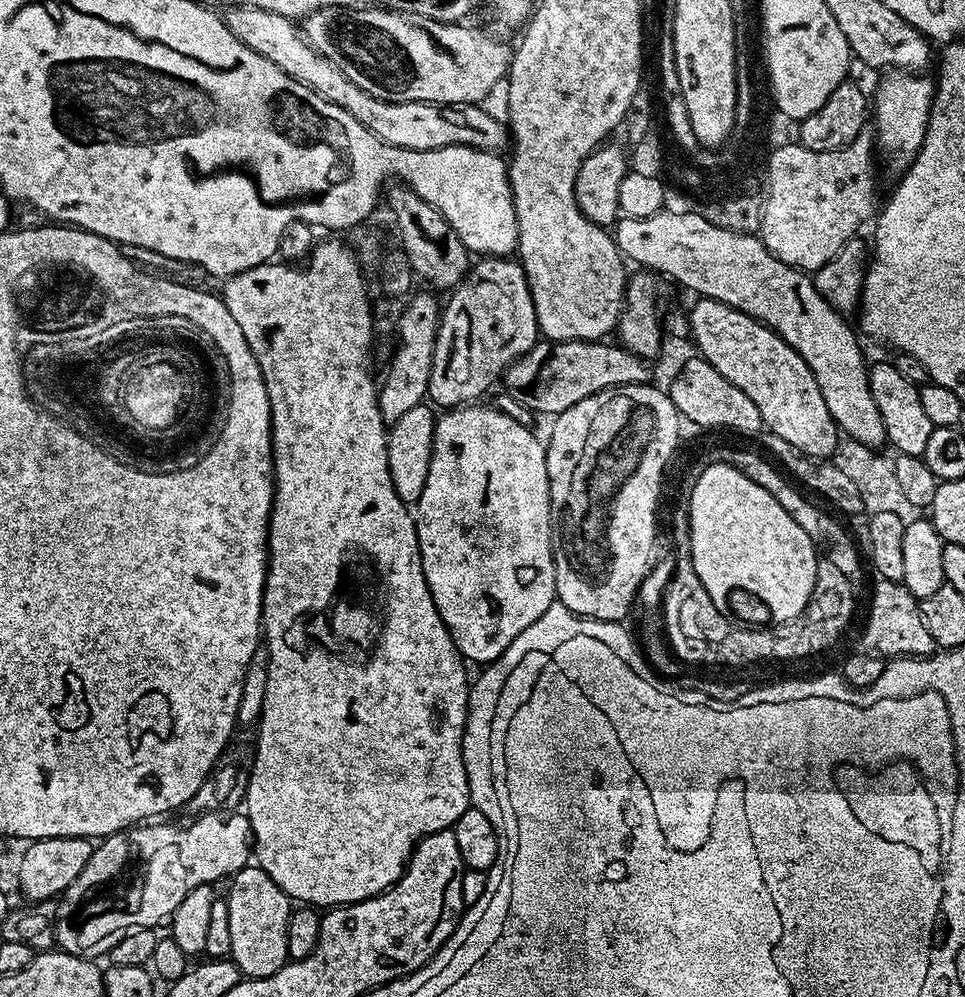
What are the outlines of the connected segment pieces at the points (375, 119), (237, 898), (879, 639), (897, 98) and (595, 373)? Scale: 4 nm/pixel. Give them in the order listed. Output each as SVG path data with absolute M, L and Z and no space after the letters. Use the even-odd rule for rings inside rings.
M237 3L228 13L223 13L222 19L224 25L230 30L230 34L234 34L234 38L238 38L238 42L242 42L250 50L254 50L265 56L270 62L274 62L274 66L278 66L286 74L290 74L290 78L302 82L302 86L310 86L310 90L314 90L314 94L318 94L318 98L326 98L326 102L334 102L334 106L342 106L342 110L346 110L346 114L358 118L358 122L362 122L362 126L366 126L366 130L370 130L375 136L382 138L382 142L386 142L390 146L425 152L426 150L438 150L442 146L461 144L471 148L481 148L483 152L490 152L500 150L504 143L504 147L509 143L510 132L505 121L503 119L495 120L480 104L386 102L382 98L374 98L374 94L362 90L362 86L357 86L355 82L350 82L350 78L346 78L346 74L342 74L342 70L338 70L338 66L334 66L334 62L330 62L330 58L318 54L318 50L314 50L314 46L308 44L297 21L291 16L274 14L270 10L251 8Z
M249 866L235 873L231 877L232 889L226 893L228 909L230 910L230 950L231 960L236 963L241 977L257 980L274 975L278 970L282 970L284 964L289 963L288 951L286 950L286 926L290 914L294 911L293 901L288 899L288 895L262 870L259 866Z
M898 580L875 581L872 588L872 601L868 604L868 621L864 624L864 644L867 651L881 658L895 658L898 656L931 656L937 651L934 638L930 638L930 630L922 623L920 600Z
M888 70L883 73L874 96L874 144L884 155L884 164L895 174L903 174L916 161L924 141L928 116L932 112L933 77L928 74Z
M541 339L526 354L522 354L513 364L505 370L502 384L505 384L507 395L518 398L522 406L526 406L534 414L545 412L548 418L555 418L560 413L570 410L582 398L590 398L607 388L617 388L627 384L646 384L653 378L652 368L647 359L635 356L628 348L619 343L604 344L603 339L598 340L550 340Z

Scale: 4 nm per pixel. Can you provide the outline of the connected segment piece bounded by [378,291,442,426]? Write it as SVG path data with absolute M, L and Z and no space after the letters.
M431 291L418 292L407 297L408 305L401 310L396 320L396 349L384 372L384 381L381 379L378 384L380 413L388 426L398 422L406 410L414 410L414 406L425 403L430 386L430 366L434 362L434 342L440 325L442 304L431 296Z

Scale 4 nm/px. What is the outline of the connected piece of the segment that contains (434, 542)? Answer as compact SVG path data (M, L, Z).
M469 402L452 406L437 415L432 439L430 474L426 474L426 486L422 486L422 494L414 505L422 570L430 594L434 598L434 606L438 606L438 614L450 630L461 656L465 661L472 663L473 660L474 663L480 664L479 666L487 666L499 658L506 646L510 646L510 642L514 642L514 638L518 638L518 634L522 634L522 630L526 630L530 622L538 622L538 618L542 618L542 614L546 614L546 610L556 600L556 567L552 553L552 495L548 485L545 445L541 437L539 440L535 436L532 428L514 422L514 418L502 414L502 410L498 410L491 403L484 403Z

